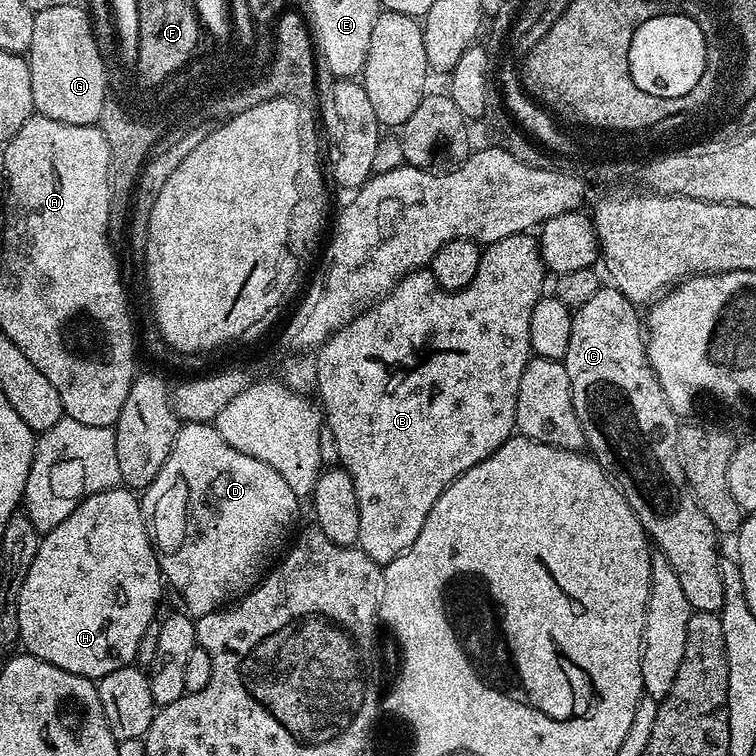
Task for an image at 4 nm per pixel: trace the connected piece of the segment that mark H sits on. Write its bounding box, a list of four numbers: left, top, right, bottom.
[18,486,162,682]

